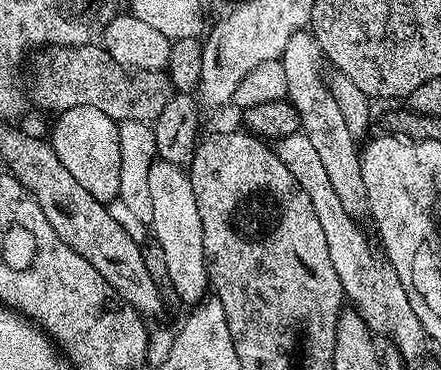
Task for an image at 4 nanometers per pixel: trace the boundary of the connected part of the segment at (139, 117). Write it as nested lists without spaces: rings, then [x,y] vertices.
[[[98,43],[59,45],[51,48],[49,53],[50,57],[40,58],[34,69],[30,89],[28,85],[28,101],[31,106],[51,109],[54,115],[72,107],[96,107],[96,111],[104,111],[104,115],[119,123],[152,123],[176,92],[165,72],[124,67]]]

